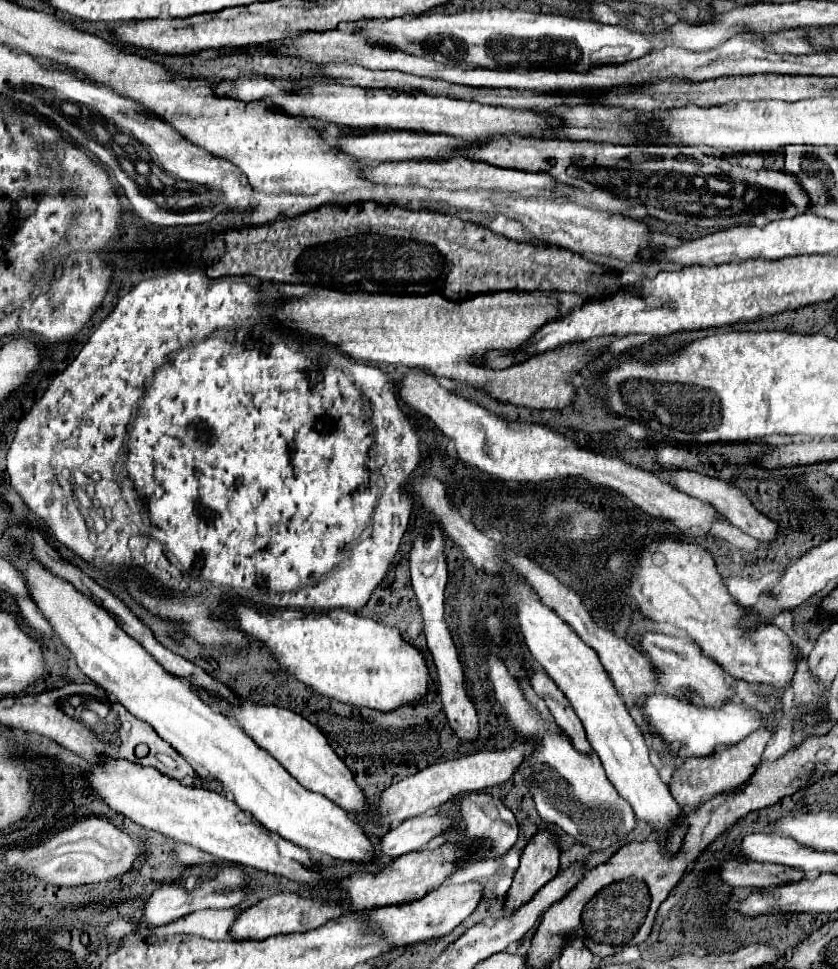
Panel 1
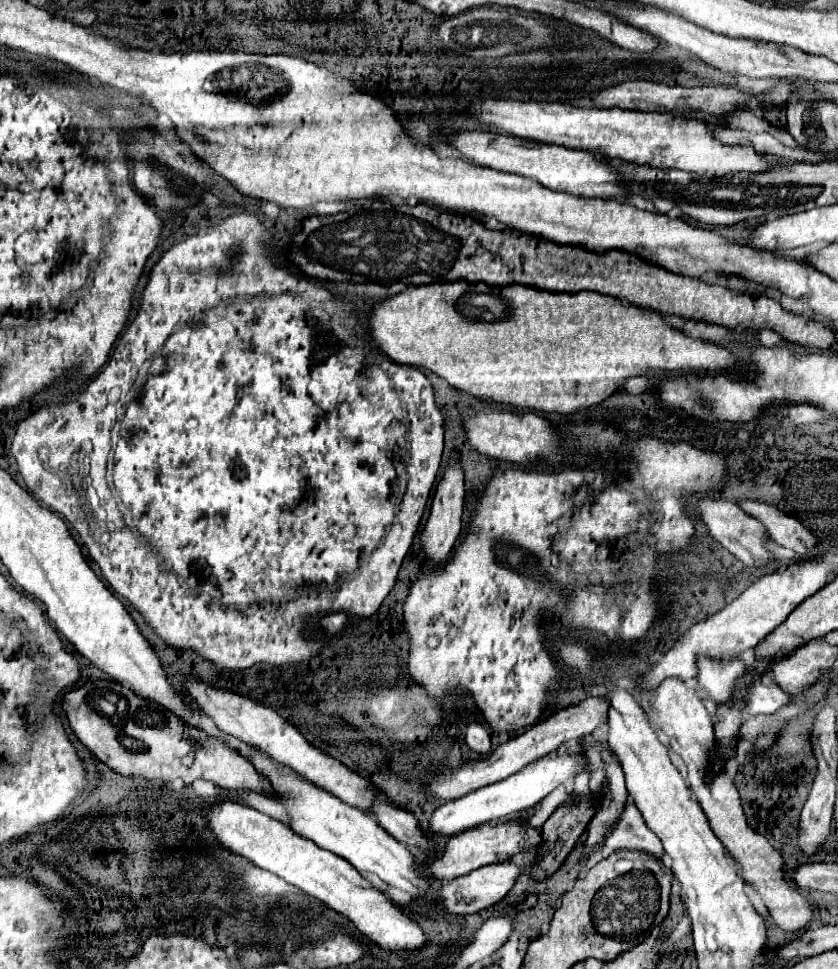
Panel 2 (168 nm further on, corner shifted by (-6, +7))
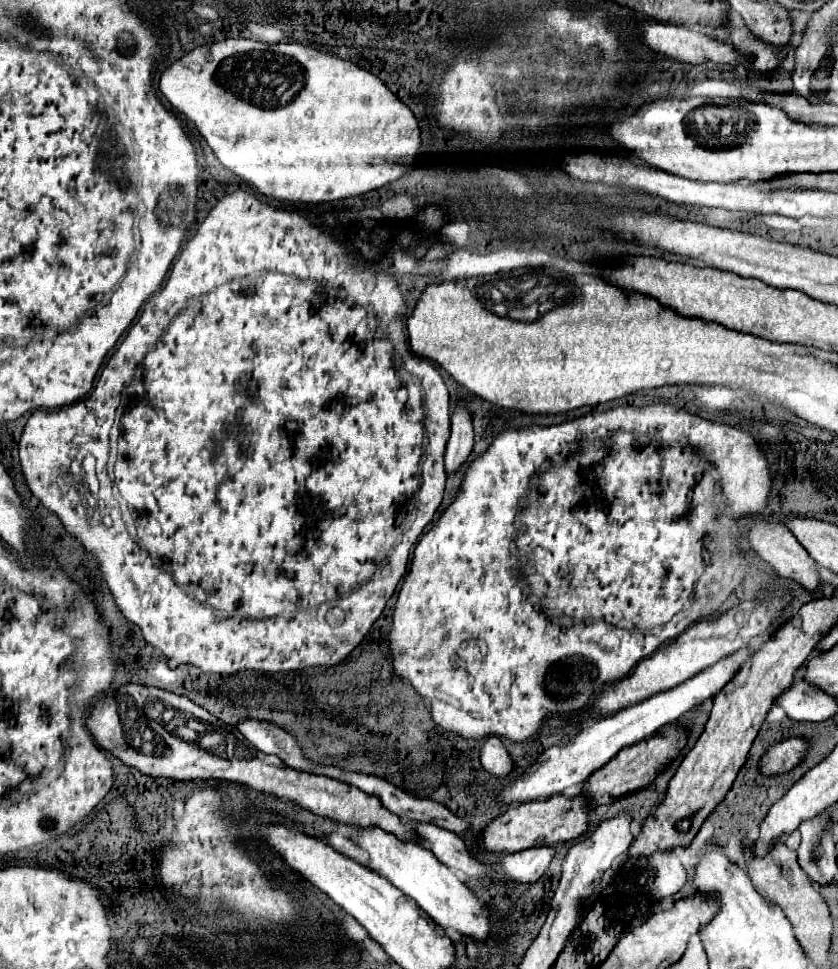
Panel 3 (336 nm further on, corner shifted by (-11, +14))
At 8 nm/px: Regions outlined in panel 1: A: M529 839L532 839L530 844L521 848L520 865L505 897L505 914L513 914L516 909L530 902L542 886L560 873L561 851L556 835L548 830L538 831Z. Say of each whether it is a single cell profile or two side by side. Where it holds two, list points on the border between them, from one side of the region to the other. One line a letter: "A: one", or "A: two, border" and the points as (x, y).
A: one

